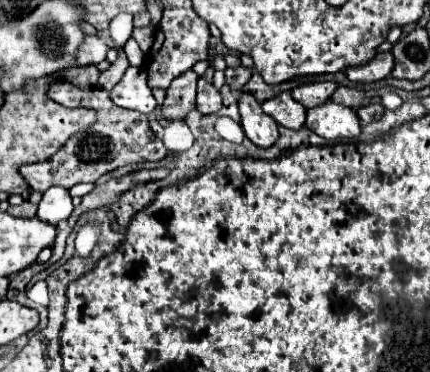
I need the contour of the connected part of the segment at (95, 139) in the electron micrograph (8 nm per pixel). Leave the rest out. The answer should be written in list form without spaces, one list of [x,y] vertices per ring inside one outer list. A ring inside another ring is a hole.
[[[54,80],[48,88],[48,96],[67,108],[86,107],[96,110],[98,118],[86,130],[68,138],[68,142],[46,162],[20,166],[20,174],[32,190],[44,192],[50,186],[72,188],[80,182],[96,182],[106,172],[112,172],[120,166],[138,164],[138,162],[158,162],[170,154],[162,140],[158,140],[148,124],[148,116],[138,110],[126,110],[116,106],[106,90],[100,88],[80,88],[72,86],[66,80]]]

